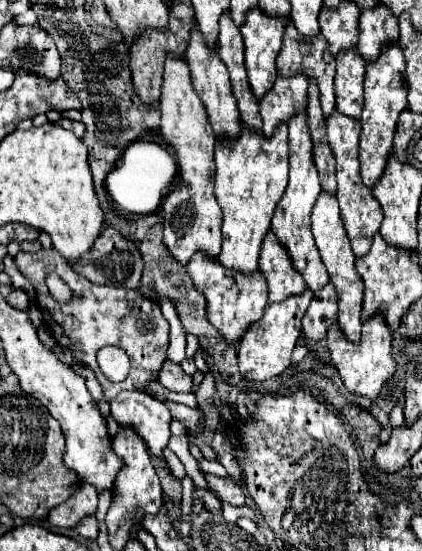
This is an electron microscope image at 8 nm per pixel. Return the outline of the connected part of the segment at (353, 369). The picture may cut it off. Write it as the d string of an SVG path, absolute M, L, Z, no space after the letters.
M373 317L371 321L363 323L363 335L361 335L359 345L347 341L347 337L343 337L337 323L331 325L331 333L327 333L331 365L339 371L339 377L343 379L343 385L347 387L349 393L367 397L371 401L375 401L379 397L383 385L395 373L395 361L391 357L391 341L393 341L391 331L387 329L387 325L383 325L383 321L379 321L379 317Z

